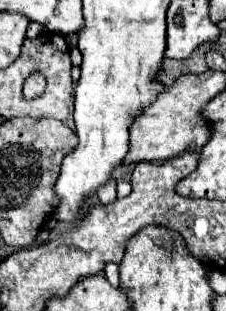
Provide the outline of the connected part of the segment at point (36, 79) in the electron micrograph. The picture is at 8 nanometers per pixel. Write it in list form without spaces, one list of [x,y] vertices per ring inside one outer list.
[[[35,71],[31,77],[27,77],[27,81],[23,85],[23,97],[25,97],[25,101],[33,101],[33,99],[41,97],[43,91],[45,91],[45,85],[47,85],[45,75],[39,73],[39,71]]]

